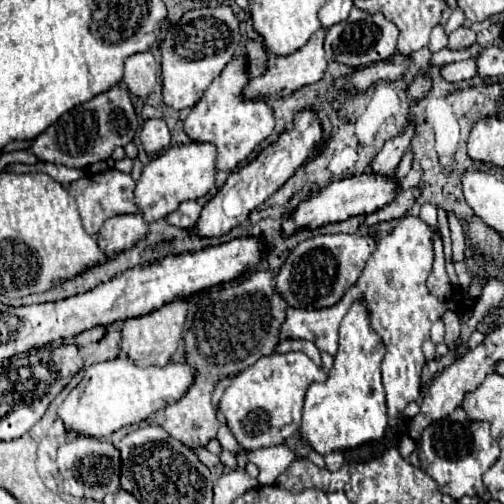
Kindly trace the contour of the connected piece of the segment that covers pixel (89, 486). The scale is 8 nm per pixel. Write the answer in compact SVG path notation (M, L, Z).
M79 435L77 439L73 439L71 443L65 443L59 449L57 463L59 463L59 473L63 477L63 489L73 497L101 501L107 493L115 493L121 487L119 483L121 455L119 455L119 449L107 439Z

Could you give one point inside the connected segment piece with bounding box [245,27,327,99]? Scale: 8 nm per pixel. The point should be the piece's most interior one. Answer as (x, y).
(307, 65)

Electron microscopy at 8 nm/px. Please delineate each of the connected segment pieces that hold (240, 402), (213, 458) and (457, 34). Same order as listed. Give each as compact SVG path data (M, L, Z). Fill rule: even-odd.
M273 353L259 359L255 365L241 371L225 389L219 411L225 415L227 425L237 443L247 449L273 447L285 443L299 431L303 397L311 383L325 381L327 375L303 353Z
M199 447L199 449L193 449L195 451L195 455L199 455L199 461L205 465L205 467L215 467L215 465L219 465L219 457L217 455L213 455L213 453L209 453L205 447Z
M459 27L449 35L447 47L449 49L465 49L465 47L469 47L473 43L475 43L475 31L469 29L469 27Z

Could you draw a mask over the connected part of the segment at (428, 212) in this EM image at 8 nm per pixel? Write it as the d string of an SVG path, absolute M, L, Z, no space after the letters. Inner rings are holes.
M424 204L421 207L419 217L425 221L433 231L436 231L438 220L437 220L437 208L431 204Z

